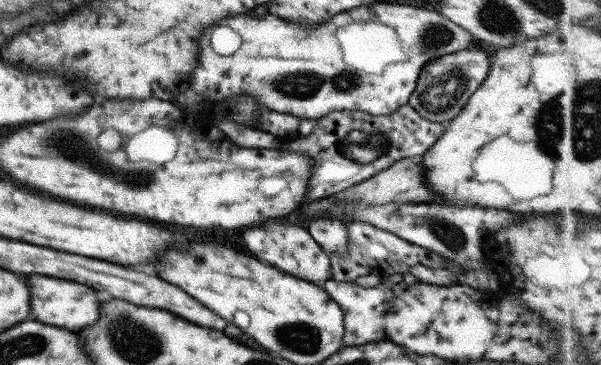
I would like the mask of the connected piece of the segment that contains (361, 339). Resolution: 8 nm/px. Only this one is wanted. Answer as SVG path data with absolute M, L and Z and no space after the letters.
M393 276L387 284L371 288L361 288L352 281L335 281L326 279L322 289L337 303L342 312L343 323L343 347L360 346L376 342L385 338L384 315L387 313L387 301L389 298L403 292L409 286L407 280L401 280L401 276Z

